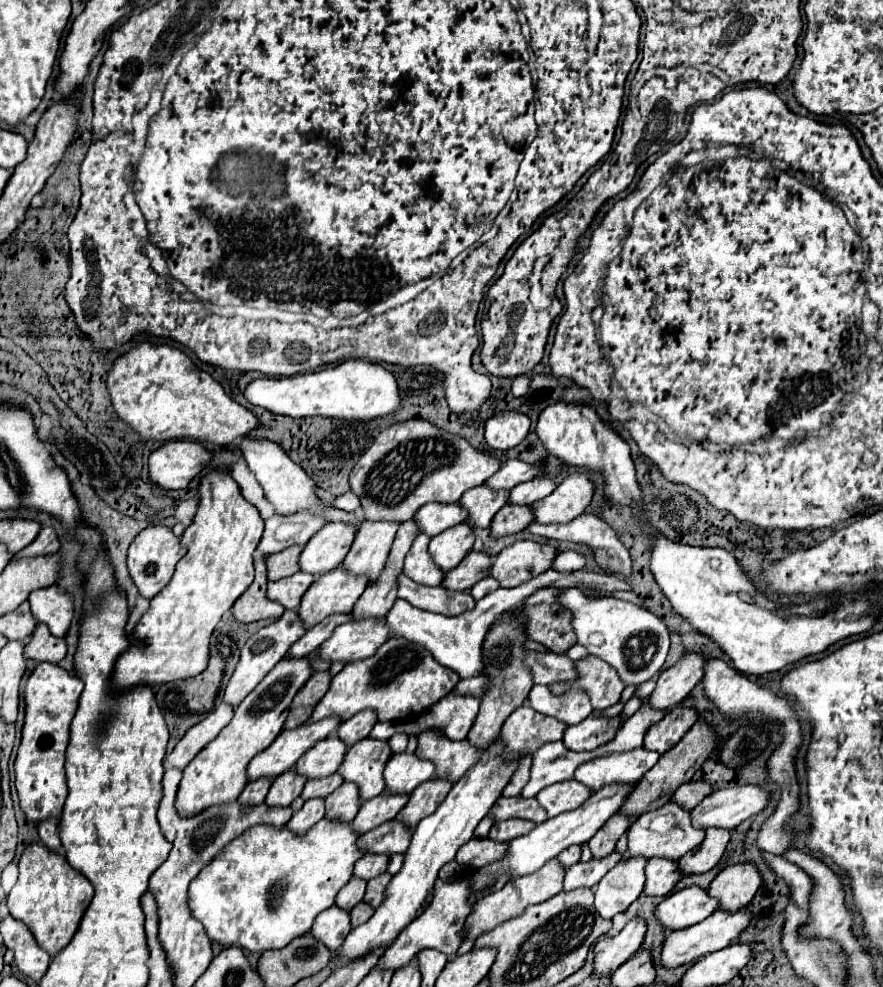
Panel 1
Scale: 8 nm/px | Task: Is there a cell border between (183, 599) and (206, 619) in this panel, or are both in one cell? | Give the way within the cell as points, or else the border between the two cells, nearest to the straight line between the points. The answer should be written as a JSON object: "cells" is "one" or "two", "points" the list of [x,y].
{"cells":"one","points":[[189,616]]}

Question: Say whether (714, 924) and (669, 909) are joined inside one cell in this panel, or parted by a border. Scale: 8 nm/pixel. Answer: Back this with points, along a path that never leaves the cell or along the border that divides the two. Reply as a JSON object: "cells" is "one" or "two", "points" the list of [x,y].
{"cells":"two","points":[[670,932],[692,927],[707,919],[709,915],[712,915],[720,908]]}

